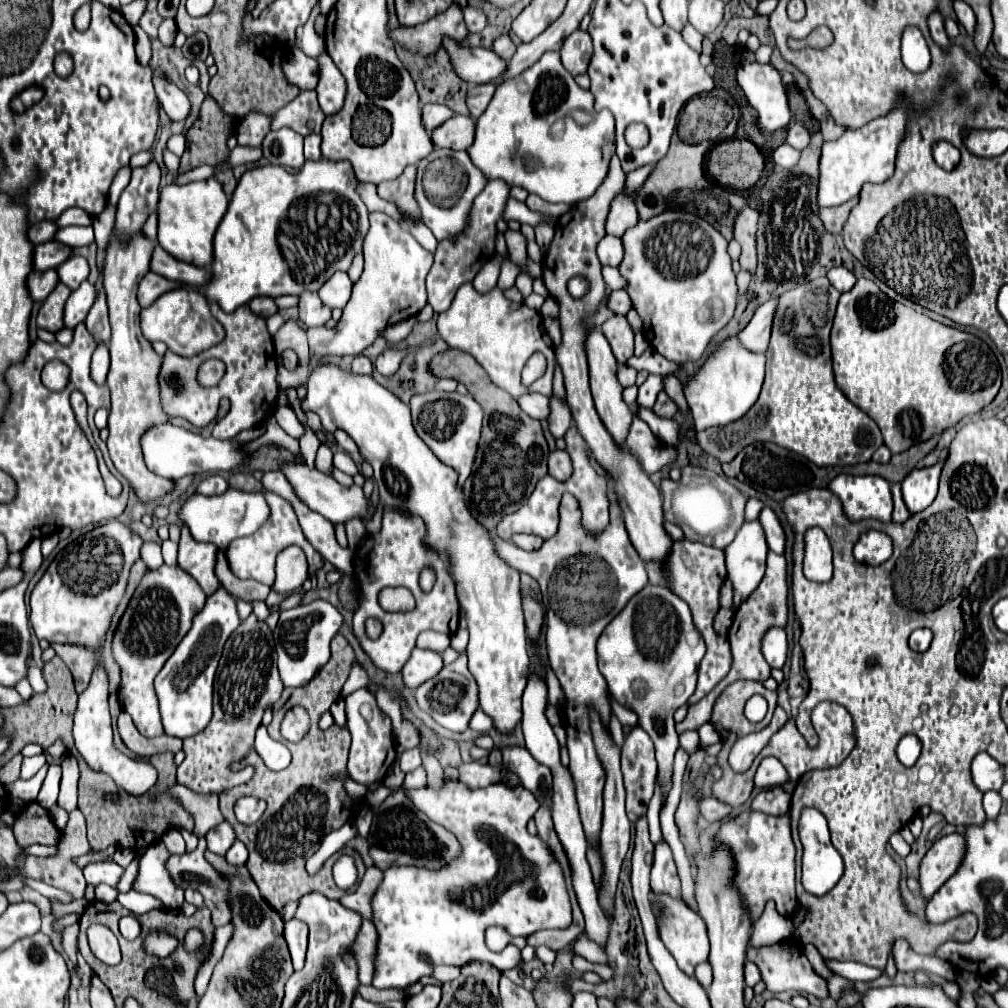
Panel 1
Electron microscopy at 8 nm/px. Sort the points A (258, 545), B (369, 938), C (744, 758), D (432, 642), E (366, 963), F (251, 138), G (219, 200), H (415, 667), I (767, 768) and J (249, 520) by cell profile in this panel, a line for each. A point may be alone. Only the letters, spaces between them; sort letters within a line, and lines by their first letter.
A
B E
C
D
F
G
H
I
J

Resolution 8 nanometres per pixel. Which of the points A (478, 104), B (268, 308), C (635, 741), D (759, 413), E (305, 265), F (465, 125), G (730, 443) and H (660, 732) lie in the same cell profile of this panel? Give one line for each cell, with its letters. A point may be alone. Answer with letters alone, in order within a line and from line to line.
A
B
C
D G
E
F
H

